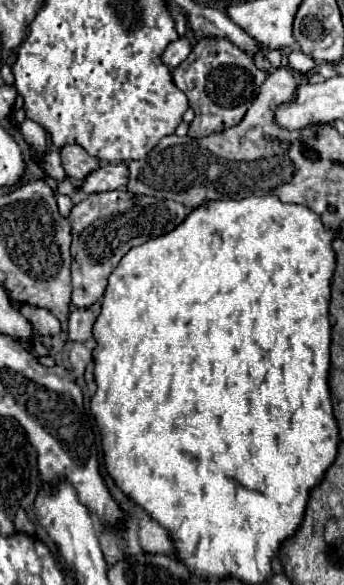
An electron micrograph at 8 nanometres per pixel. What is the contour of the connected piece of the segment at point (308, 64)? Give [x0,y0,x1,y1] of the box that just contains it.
[289,51,315,73]

